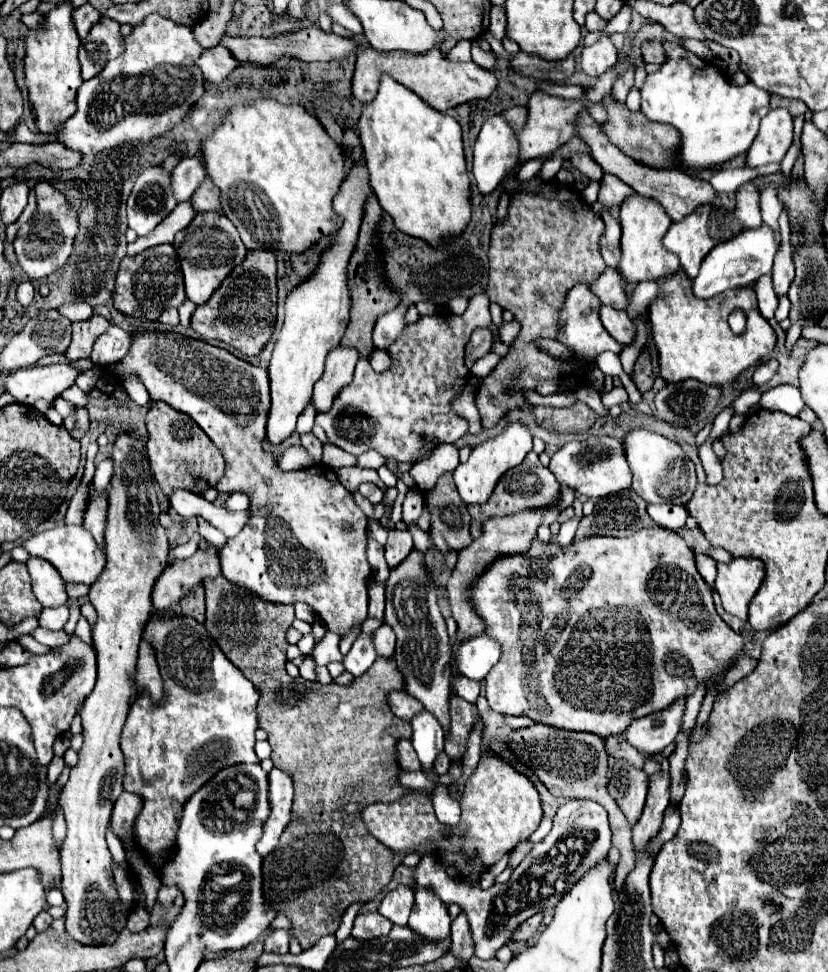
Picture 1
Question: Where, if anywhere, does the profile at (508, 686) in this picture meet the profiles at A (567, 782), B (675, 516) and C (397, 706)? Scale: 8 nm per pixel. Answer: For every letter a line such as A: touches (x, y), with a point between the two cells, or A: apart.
A: touches (570, 730)
B: touches (666, 527)
C: apart

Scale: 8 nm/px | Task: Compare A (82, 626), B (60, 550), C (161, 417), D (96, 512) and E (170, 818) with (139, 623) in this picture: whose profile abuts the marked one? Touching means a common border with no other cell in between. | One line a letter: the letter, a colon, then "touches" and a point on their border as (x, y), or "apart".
A: touches (91, 635)
B: touches (103, 569)
C: touches (148, 460)
D: touches (106, 519)
E: touches (120, 746)

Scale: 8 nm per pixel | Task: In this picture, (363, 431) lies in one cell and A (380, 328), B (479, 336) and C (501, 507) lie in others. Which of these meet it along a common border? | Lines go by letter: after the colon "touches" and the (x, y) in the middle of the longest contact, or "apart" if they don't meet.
A: touches (399, 337)
B: touches (466, 344)
C: apart

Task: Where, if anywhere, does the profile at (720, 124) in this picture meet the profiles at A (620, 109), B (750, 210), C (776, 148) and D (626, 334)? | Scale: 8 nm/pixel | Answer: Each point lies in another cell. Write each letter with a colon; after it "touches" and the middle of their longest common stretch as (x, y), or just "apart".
A: touches (670, 125)
B: apart
C: touches (757, 131)
D: apart

